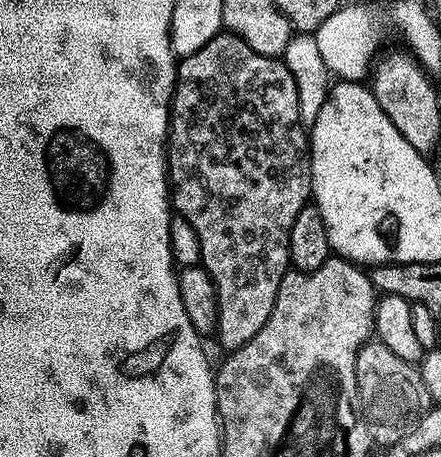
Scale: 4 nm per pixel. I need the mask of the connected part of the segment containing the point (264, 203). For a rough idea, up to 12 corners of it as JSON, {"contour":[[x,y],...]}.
{"contour":[[225,30],[177,64],[171,208],[255,338],[311,200],[284,59]]}

